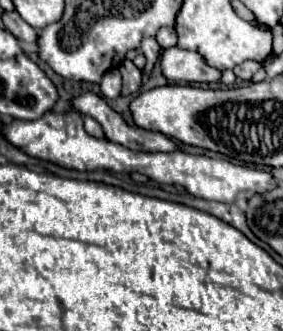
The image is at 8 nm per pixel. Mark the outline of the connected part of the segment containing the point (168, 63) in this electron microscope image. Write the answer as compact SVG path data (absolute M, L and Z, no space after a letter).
M169 47L161 53L163 75L171 83L215 83L221 71L211 67L197 51Z

